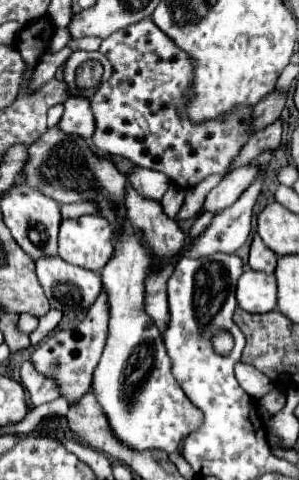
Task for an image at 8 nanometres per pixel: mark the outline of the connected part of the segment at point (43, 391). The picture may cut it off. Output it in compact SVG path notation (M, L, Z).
M23 362L21 366L21 382L25 386L25 390L31 396L33 406L51 402L55 398L59 398L59 384L53 378L45 378L43 374L39 374L33 366L33 362Z

